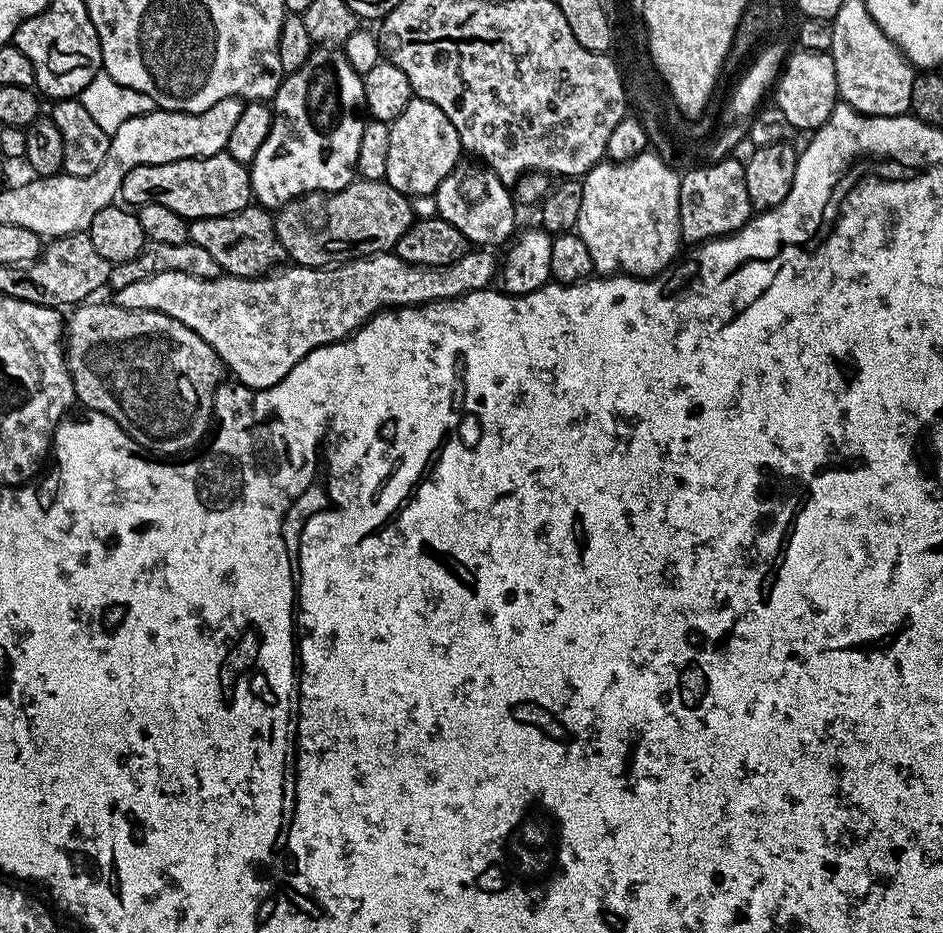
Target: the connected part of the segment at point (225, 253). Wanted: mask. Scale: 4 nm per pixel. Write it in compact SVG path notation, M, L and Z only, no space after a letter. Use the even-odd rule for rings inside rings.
M249 206L229 216L193 220L188 226L188 238L209 252L214 262L218 262L221 273L229 276L263 276L271 273L282 260L273 213L259 206Z

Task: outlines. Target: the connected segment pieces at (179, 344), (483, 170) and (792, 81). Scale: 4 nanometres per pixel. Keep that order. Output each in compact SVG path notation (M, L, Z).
M85 302L71 309L72 317L69 315L66 320L66 355L68 358L68 373L74 382L76 399L85 409L93 412L101 412L110 417L114 422L118 422L120 429L125 432L130 439L138 442L149 452L153 454L163 454L174 456L187 453L189 450L197 447L209 435L210 425L214 420L212 404L216 401L216 390L222 383L220 371L222 365L218 354L194 330L182 326L174 318L170 318L161 312L151 312L150 310L126 310L120 308L114 302L108 304L92 304L96 302Z
M461 163L456 171L451 172L440 183L434 194L436 215L450 222L450 226L458 226L458 230L462 230L462 234L468 239L469 245L496 246L492 244L504 243L507 245L517 231L517 205L514 203L513 193L509 185L499 180L487 167L472 164Z
M801 48L791 51L779 72L773 92L775 107L782 110L795 131L813 132L821 128L829 120L839 99L831 53Z

